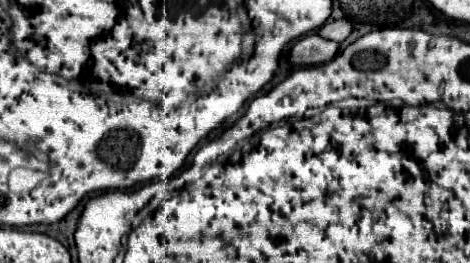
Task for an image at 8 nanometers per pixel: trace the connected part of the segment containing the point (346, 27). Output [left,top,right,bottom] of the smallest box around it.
[319,18,353,42]

